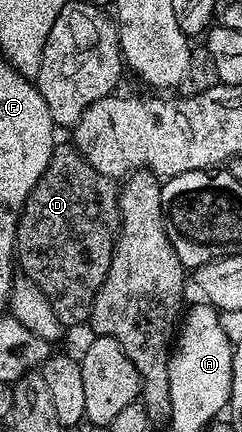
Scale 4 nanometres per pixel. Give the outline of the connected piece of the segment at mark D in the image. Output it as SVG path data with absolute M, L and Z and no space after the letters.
M59 143L44 174L22 207L18 219L16 264L21 275L36 282L63 326L85 325L94 296L108 274L115 240L119 237L119 185L88 166L73 143Z

